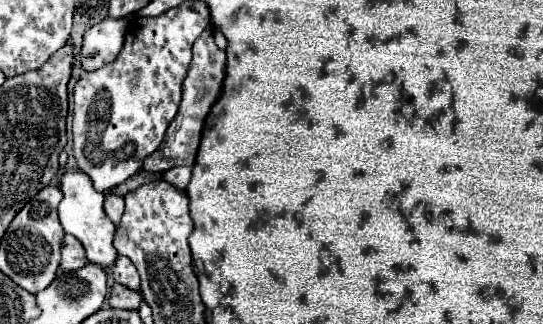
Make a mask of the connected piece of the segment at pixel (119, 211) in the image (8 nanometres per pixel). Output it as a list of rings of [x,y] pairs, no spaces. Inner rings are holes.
[[[106,194],[106,202],[104,202],[104,212],[108,214],[108,218],[118,224],[118,220],[124,214],[124,198],[118,194]]]

